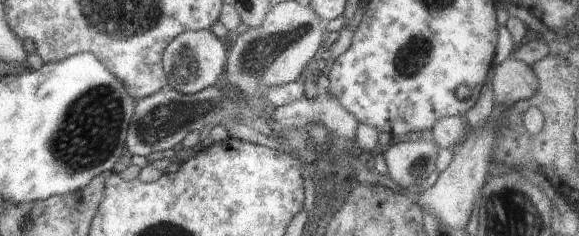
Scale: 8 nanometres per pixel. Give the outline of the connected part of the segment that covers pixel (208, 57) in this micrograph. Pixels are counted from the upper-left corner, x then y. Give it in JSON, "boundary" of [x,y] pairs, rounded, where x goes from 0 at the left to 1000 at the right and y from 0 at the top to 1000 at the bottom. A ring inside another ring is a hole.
{"boundary":[[[363,127],[318,131],[280,225],[280,280],[288,364],[314,398],[330,403],[375,356],[392,258],[390,195]]]}

